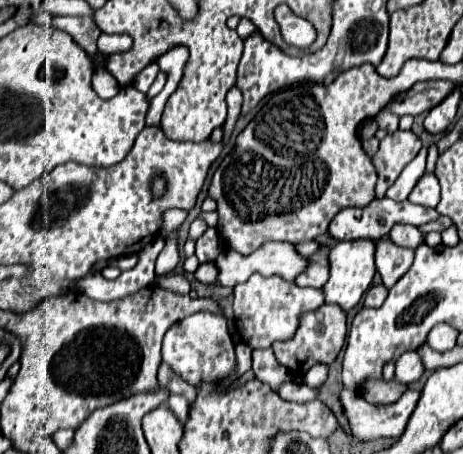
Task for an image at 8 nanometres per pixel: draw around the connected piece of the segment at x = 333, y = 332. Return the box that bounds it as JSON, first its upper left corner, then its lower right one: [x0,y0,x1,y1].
[272,305,346,377]

